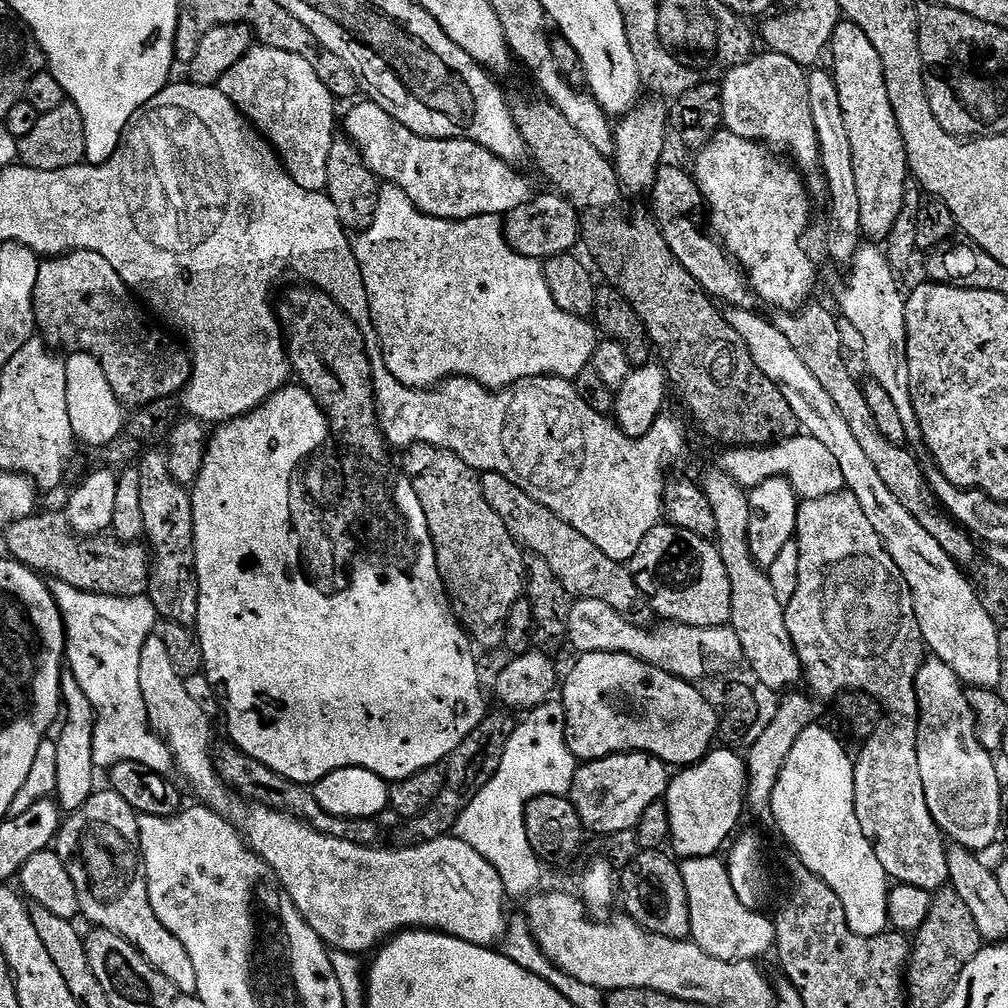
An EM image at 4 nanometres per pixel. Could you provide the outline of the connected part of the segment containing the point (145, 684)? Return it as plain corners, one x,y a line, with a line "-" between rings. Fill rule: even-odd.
153,634
148,636
146,638
146,646
142,646
142,662
139,663
139,684
142,686
142,698
146,702
148,722
152,725
153,732
167,742
168,748
172,751
174,764
177,764
177,766
184,771
185,778
192,783
193,790
200,795
199,803
211,808
212,811
217,812
219,816
231,820
232,823
240,829
240,835
247,840
248,847
251,848
252,851
257,852
274,870
274,874
280,879
280,885
286,890
286,894
290,894
290,898
294,902
294,906
302,914
302,918
314,930
314,934
318,934
318,938
324,940
324,943
328,945
329,949
353,954
365,954
364,952
368,951
368,953
371,953
373,949
383,945
385,941
395,936
396,933
410,928
427,928
429,930
445,932
448,936
458,938
462,942
477,944
479,948
492,948
503,941
504,932
508,928
508,921
510,919
509,913
504,913
506,880
500,876
500,872
494,866
490,866
490,862
486,858
482,858
482,854
478,854
478,850
474,850
474,846
466,846
466,842
462,842
454,834
449,834
437,840
428,840
424,844
399,846
400,848
382,848
383,846
364,847
362,845
355,845
354,842
344,842
339,838
332,838
328,834
319,833
318,830
312,829
305,821
297,817
275,812
274,809
267,808
260,803
249,803
242,796
237,795
235,791
229,788
217,772
216,761
214,759
214,745
212,746
212,720
204,713
203,703
201,703
200,700
190,698
184,681
185,677
178,675
178,673
174,671
174,665
171,662
170,653
166,650
166,642
164,641
163,635
-
180,748
196,748
196,753
183,752

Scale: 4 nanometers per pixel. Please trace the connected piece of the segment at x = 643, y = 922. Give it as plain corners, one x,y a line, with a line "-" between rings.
642,850
623,868
622,904
623,900
626,915
652,935
671,940
688,940
691,937
686,882
682,882
680,864
667,851

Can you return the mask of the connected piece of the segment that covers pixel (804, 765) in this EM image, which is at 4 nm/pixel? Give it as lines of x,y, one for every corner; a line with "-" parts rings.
809,724
794,742
794,750
790,750
786,766
782,766
778,786
774,786
770,816
776,819
785,842
792,844
800,859
797,861
818,874
818,878
838,894
850,930
859,936
877,936
890,928
890,877
882,862
878,862
874,846
866,834
862,834
862,826
858,826
853,757
848,757
847,750
830,729
819,728
818,724

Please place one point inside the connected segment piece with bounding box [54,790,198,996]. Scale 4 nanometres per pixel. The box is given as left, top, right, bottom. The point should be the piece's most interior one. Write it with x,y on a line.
100,846

